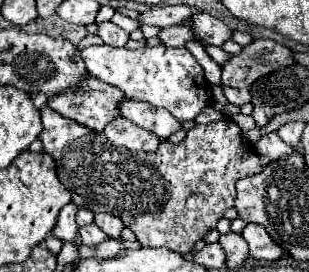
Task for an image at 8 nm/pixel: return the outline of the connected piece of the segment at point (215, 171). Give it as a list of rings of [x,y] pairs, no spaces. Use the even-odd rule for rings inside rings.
[[[48,106],[42,108],[42,126],[40,140],[44,144],[44,152],[56,160],[58,180],[62,180],[70,190],[72,202],[78,208],[86,208],[94,214],[106,212],[118,216],[124,226],[136,234],[138,242],[148,248],[168,248],[180,254],[190,252],[194,242],[202,240],[208,230],[218,224],[222,214],[234,206],[236,182],[262,172],[262,160],[258,158],[254,146],[250,142],[244,144],[242,130],[230,118],[222,118],[212,124],[196,124],[192,130],[188,130],[180,144],[166,140],[160,142],[156,152],[130,152],[126,148],[112,146],[104,134],[64,118]]]

